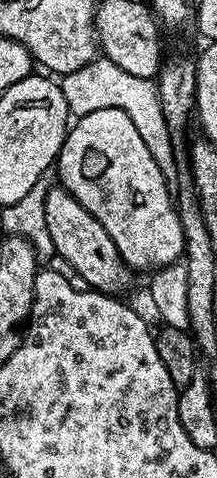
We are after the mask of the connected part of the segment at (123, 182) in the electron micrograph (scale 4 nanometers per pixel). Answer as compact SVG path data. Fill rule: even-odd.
M95 109L95 113L80 116L66 134L55 174L60 186L68 189L75 201L107 229L121 260L130 269L138 267L149 273L182 258L183 225L179 225L171 188L159 165L155 165L155 157L143 145L135 121L123 109Z

